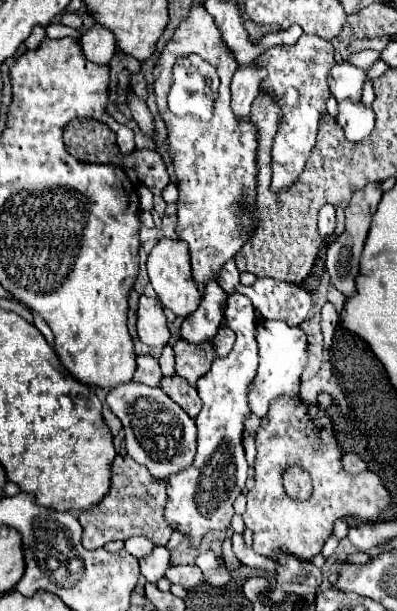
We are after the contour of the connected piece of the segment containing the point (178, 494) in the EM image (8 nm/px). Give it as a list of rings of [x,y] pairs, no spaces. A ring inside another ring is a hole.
[[[232,293],[228,297],[226,325],[236,333],[234,349],[226,357],[218,357],[212,369],[198,379],[198,395],[202,399],[202,411],[196,417],[198,445],[196,457],[190,469],[182,469],[168,479],[166,499],[166,523],[190,539],[190,547],[198,549],[200,541],[210,531],[226,531],[234,515],[234,499],[242,493],[248,463],[242,449],[242,421],[250,415],[248,407],[248,385],[256,375],[258,367],[258,343],[256,343],[256,313],[254,305],[246,295]]]

